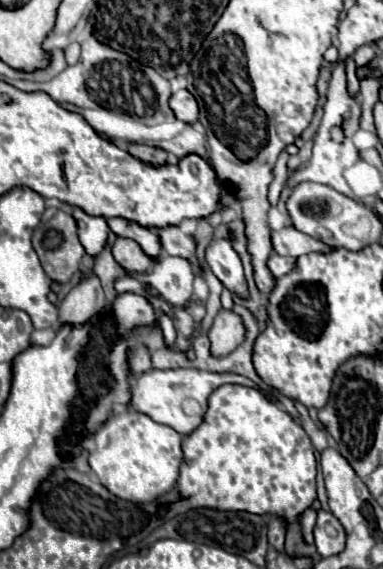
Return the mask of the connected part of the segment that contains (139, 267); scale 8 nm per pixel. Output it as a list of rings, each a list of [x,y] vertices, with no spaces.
[[[117,237],[115,243],[111,245],[111,253],[115,257],[115,261],[123,267],[123,269],[133,269],[139,273],[145,273],[151,267],[151,259],[141,251],[141,247],[131,241],[131,239],[123,239]]]

